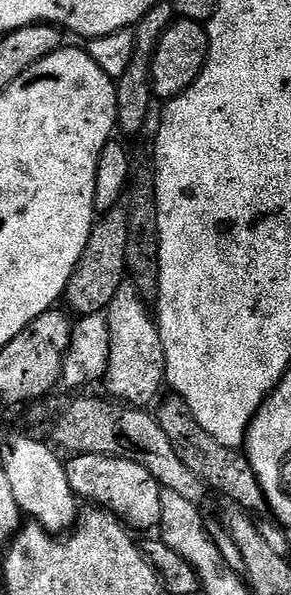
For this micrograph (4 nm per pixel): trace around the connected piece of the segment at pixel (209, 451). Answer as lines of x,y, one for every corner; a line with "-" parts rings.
169,396
169,399
163,402
156,407
155,417
160,422
163,432
167,432
167,436
173,442
173,447
181,454
187,468
191,468
191,472
195,472
195,476
199,476
199,480
203,480
210,491
218,490
223,497
238,502
241,505
238,507
242,511
254,512
253,510
261,509
264,511
267,506
265,493
251,468
248,457
241,450
227,448
219,444
215,436
203,432
203,428
193,419
183,399

